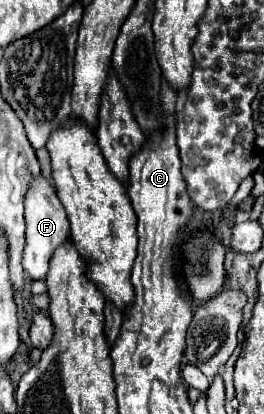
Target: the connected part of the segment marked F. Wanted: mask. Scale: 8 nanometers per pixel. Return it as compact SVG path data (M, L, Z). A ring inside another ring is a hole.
M38 174L30 180L30 186L28 186L28 192L24 198L24 218L26 218L26 244L22 250L22 266L24 266L24 272L32 280L38 280L38 278L46 276L48 262L50 262L54 250L62 242L66 242L70 236L68 216L56 196L56 188L42 174Z

